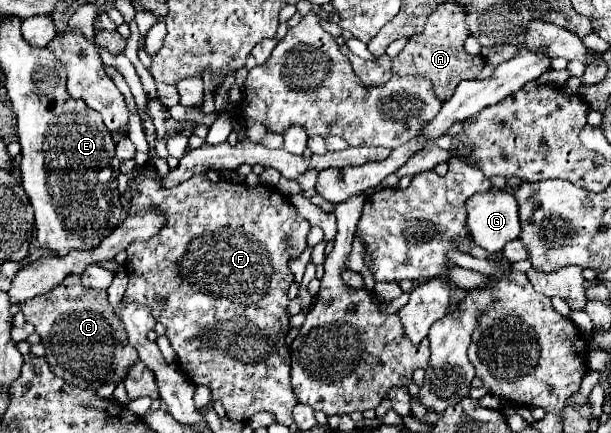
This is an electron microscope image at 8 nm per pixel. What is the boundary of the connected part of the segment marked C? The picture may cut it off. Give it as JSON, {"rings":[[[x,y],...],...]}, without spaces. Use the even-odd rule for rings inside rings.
{"rings":[[[67,276],[59,286],[49,290],[43,296],[21,302],[21,310],[25,320],[35,326],[35,332],[41,336],[41,344],[45,346],[45,360],[55,372],[55,376],[63,378],[71,386],[79,388],[101,388],[103,384],[113,382],[115,386],[125,380],[129,368],[139,360],[137,350],[127,342],[127,332],[123,330],[121,318],[113,312],[107,302],[105,290],[91,290],[81,284],[81,276]]]}

